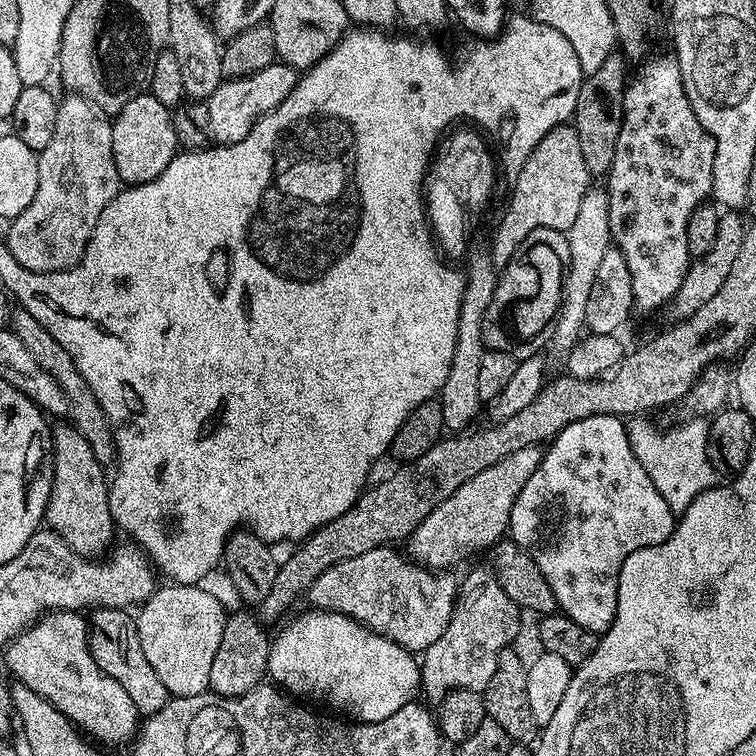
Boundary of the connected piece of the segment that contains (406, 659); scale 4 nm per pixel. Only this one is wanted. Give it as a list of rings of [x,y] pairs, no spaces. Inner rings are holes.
[[[307,611],[302,613],[297,620],[289,619],[283,625],[285,628],[281,630],[280,637],[277,640],[275,637],[271,641],[272,649],[268,655],[268,676],[276,679],[277,681],[273,681],[285,693],[291,694],[301,701],[313,700],[316,704],[325,704],[328,707],[325,709],[362,724],[382,722],[382,718],[390,718],[390,714],[394,714],[394,710],[402,710],[402,706],[411,704],[417,699],[422,688],[420,666],[417,657],[407,648],[378,634],[365,624],[359,624],[354,618],[341,612]]]

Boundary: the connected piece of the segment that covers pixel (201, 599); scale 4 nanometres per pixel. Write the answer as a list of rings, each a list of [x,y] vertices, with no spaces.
[[[175,582],[157,587],[149,600],[144,601],[136,616],[138,638],[142,638],[142,650],[150,661],[150,666],[162,678],[169,697],[197,696],[208,691],[210,682],[210,665],[214,662],[214,654],[218,654],[218,642],[222,642],[222,630],[226,619],[226,611],[220,605],[220,600],[212,592],[207,592],[204,586],[194,584],[177,584]]]

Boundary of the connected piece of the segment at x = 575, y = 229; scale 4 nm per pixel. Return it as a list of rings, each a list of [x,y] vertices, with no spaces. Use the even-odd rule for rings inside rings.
[[[589,189],[582,198],[581,208],[573,225],[566,230],[571,266],[565,272],[563,283],[563,300],[556,319],[550,330],[550,348],[559,358],[565,358],[584,332],[587,299],[594,286],[595,275],[598,274],[599,263],[602,262],[606,250],[612,246],[610,234],[609,200],[605,189]]]

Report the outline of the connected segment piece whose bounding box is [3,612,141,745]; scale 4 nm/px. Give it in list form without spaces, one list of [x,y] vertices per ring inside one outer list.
[[[45,612],[31,628],[19,632],[7,644],[3,649],[4,660],[19,683],[34,690],[34,694],[42,694],[42,698],[49,700],[77,729],[83,730],[89,737],[101,740],[98,741],[101,745],[124,744],[128,739],[129,743],[137,735],[140,711],[134,706],[130,694],[126,694],[125,687],[101,670],[92,657],[92,651],[88,648],[90,624],[82,617],[80,612]]]

